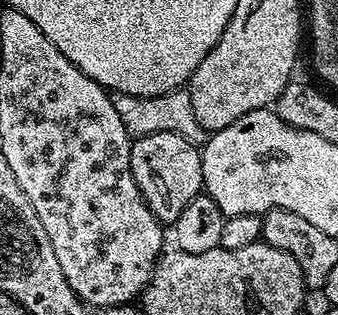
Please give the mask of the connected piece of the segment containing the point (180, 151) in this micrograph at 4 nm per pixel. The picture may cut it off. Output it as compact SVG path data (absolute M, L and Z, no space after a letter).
M154 133L134 138L131 143L131 170L149 211L164 223L174 223L177 215L185 211L189 199L204 192L200 146L176 133Z

